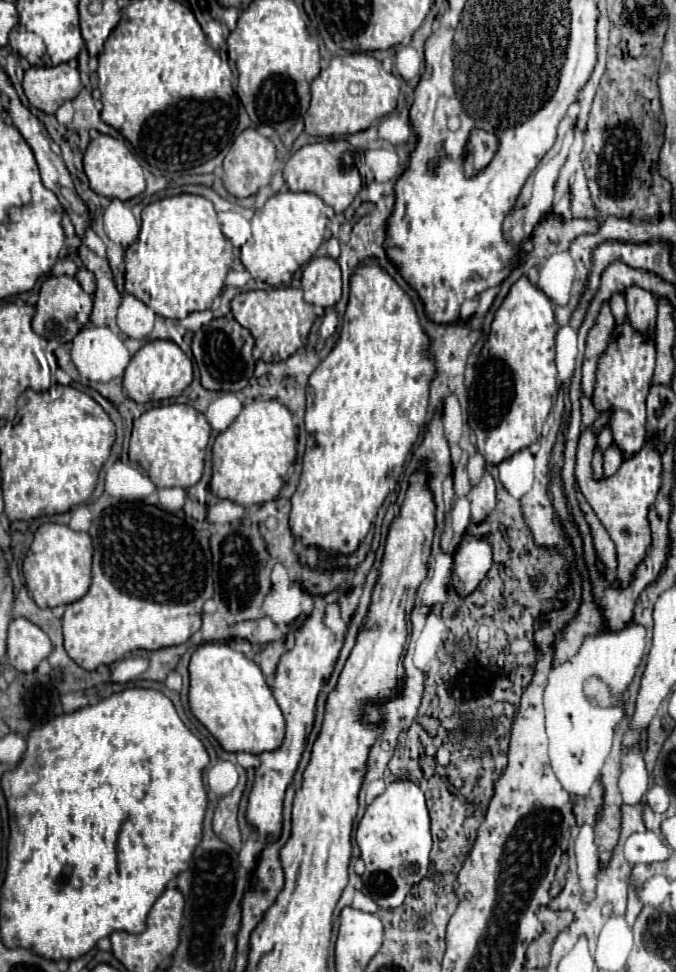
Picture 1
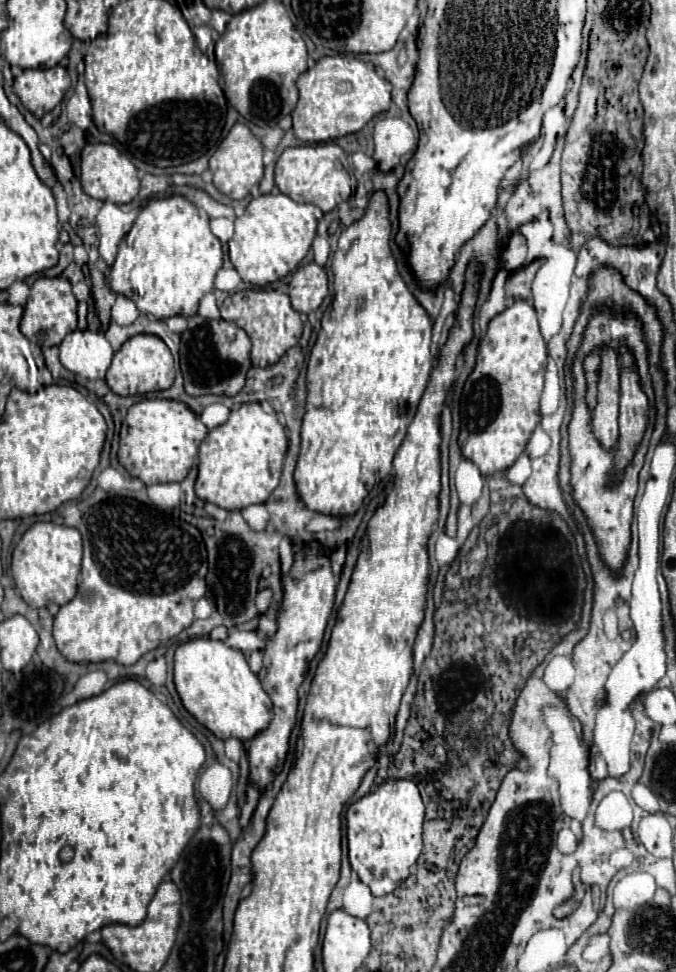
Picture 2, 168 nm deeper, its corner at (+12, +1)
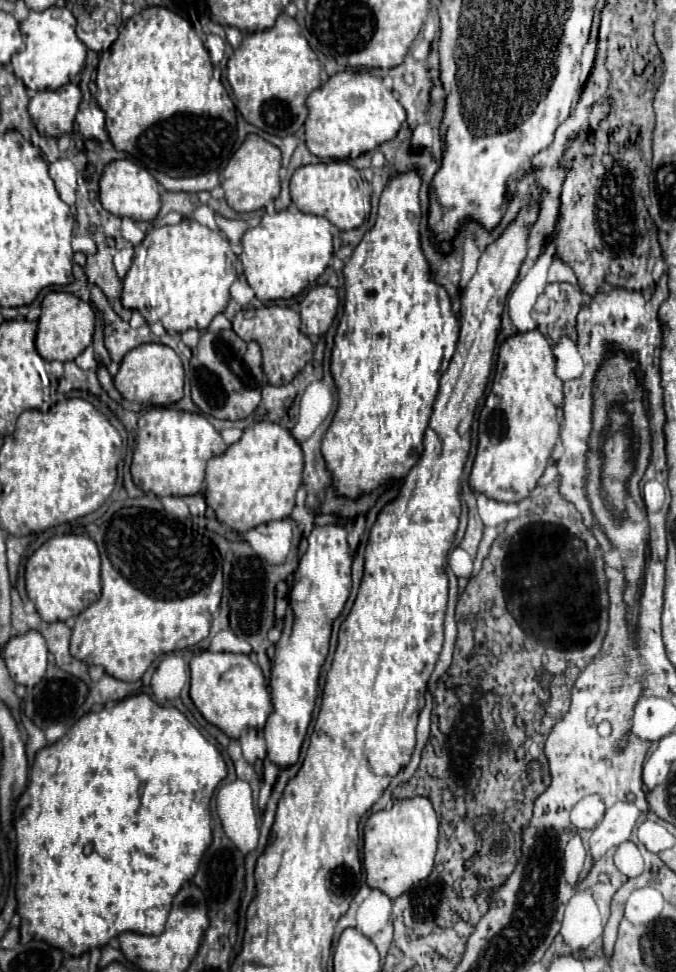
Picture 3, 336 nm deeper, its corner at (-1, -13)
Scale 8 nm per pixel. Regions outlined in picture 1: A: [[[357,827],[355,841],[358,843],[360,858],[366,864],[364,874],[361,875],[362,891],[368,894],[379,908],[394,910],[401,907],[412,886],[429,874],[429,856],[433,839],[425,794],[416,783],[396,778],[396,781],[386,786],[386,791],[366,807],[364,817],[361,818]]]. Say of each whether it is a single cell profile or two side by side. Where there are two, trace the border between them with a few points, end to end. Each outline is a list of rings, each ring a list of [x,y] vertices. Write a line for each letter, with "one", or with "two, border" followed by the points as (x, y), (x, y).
A: one

